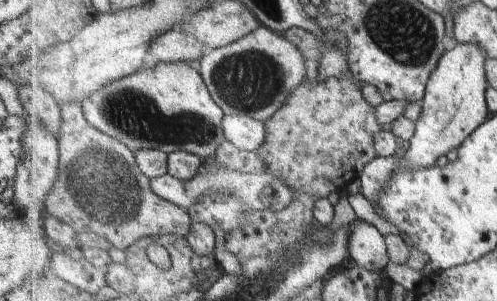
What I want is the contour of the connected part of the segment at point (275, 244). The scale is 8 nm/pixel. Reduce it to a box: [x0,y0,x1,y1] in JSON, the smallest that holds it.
[224,26,386,265]

